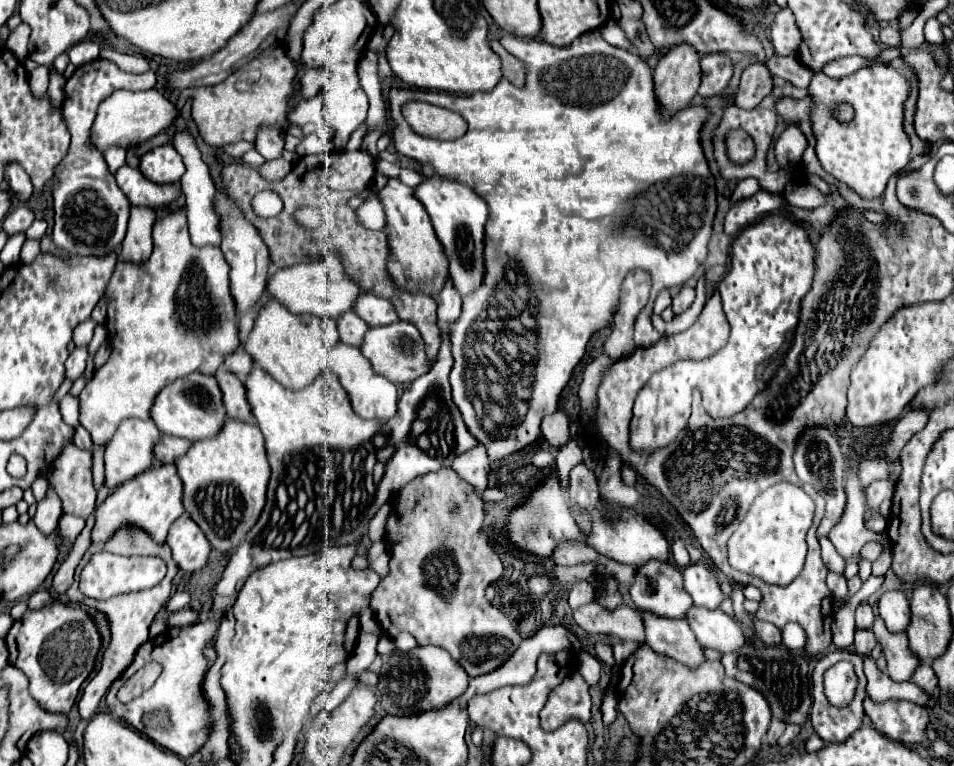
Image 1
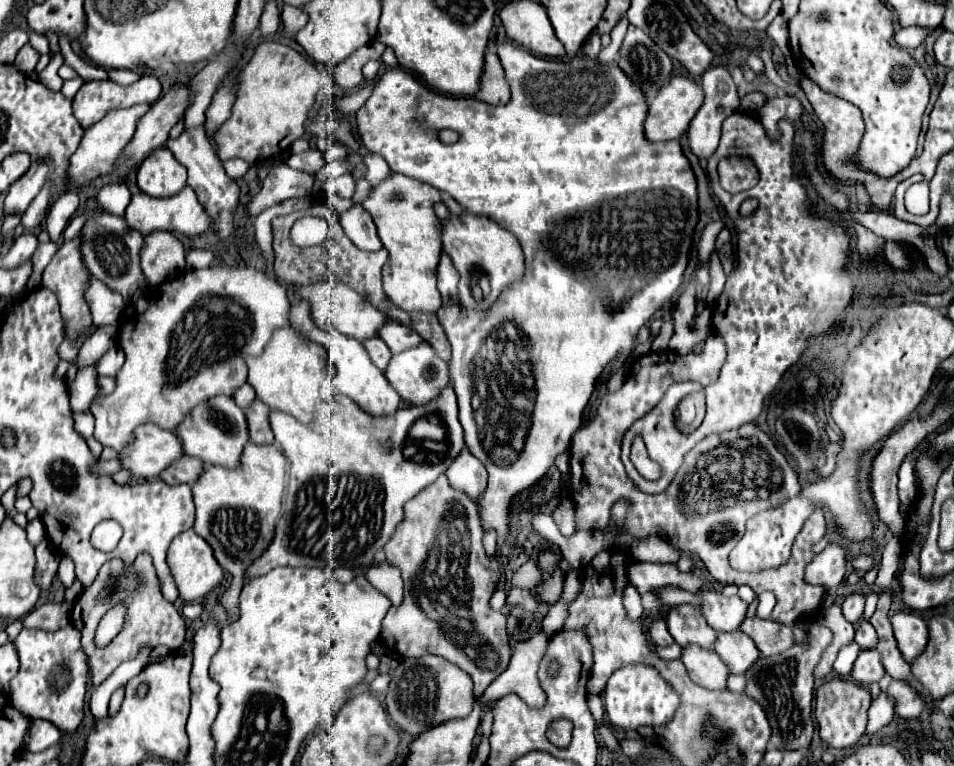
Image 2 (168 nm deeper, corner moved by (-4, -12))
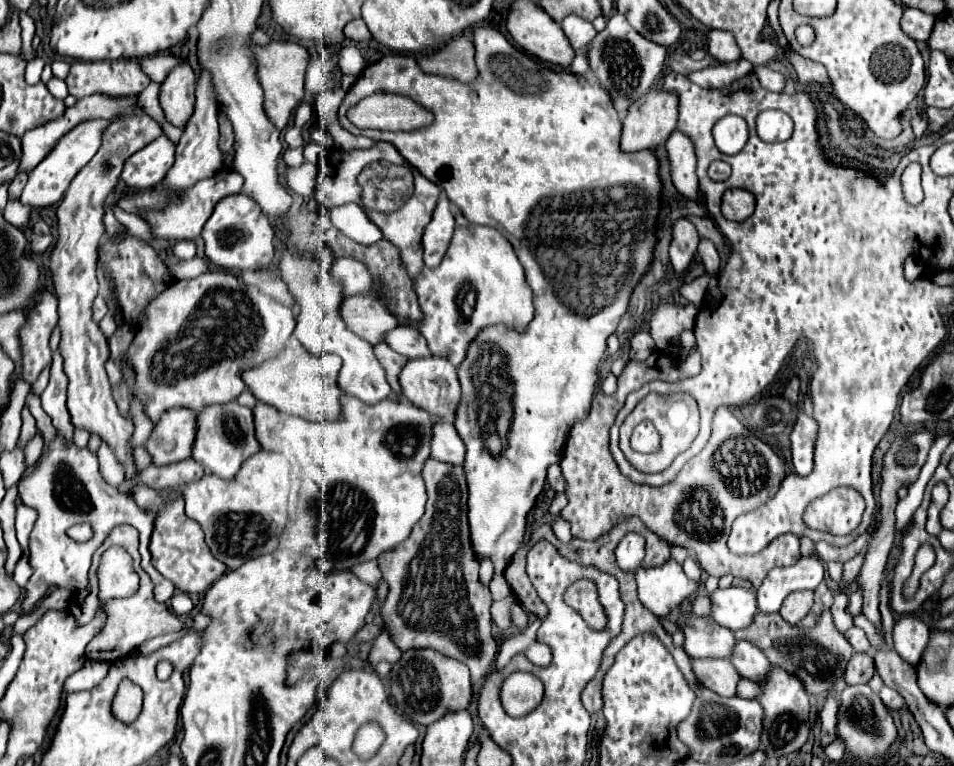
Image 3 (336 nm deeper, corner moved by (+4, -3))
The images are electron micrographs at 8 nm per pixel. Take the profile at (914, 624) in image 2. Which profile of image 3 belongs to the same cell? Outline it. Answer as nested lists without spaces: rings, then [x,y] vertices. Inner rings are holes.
[[[901,617],[893,629],[895,651],[913,667],[919,665],[921,655],[929,643],[929,627],[915,617]]]

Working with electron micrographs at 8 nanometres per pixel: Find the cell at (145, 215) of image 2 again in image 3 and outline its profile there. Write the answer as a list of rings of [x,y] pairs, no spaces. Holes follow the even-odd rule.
[[[223,167],[221,171],[217,171],[217,175],[203,179],[201,183],[195,183],[195,187],[191,187],[185,193],[185,199],[181,199],[181,203],[173,203],[173,207],[167,207],[165,211],[161,211],[161,215],[153,215],[153,219],[147,219],[147,223],[151,223],[157,239],[169,239],[169,241],[197,239],[201,235],[201,227],[213,213],[213,207],[223,197],[237,193],[241,193],[241,175],[237,175],[237,171],[233,171],[231,167]]]

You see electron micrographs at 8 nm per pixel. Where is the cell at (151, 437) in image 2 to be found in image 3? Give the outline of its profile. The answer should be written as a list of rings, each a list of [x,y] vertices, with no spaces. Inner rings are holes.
[[[185,407],[165,411],[145,445],[155,465],[171,465],[191,457],[197,433],[197,413]]]

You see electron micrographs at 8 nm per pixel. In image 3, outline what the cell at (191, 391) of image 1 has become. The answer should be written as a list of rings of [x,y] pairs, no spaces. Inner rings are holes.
[[[237,401],[207,407],[201,413],[201,419],[197,421],[197,443],[193,445],[193,459],[203,465],[205,473],[217,475],[225,481],[235,479],[245,459],[261,451],[259,441],[255,439],[255,425],[253,425],[253,411],[247,407],[241,407]]]

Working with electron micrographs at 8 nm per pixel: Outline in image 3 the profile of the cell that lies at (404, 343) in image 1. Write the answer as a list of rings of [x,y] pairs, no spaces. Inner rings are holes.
[[[429,357],[429,359],[411,359],[407,361],[407,367],[401,371],[399,375],[401,387],[403,387],[403,395],[419,409],[427,411],[433,417],[445,419],[445,421],[453,421],[455,413],[457,413],[457,405],[461,401],[461,383],[459,383],[459,375],[457,369],[439,357]]]

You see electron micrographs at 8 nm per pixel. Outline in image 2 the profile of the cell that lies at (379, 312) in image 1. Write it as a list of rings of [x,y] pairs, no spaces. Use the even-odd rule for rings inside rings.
[[[387,318],[385,324],[379,328],[379,338],[389,346],[389,350],[393,354],[403,352],[405,348],[411,348],[413,344],[421,342],[421,336],[417,336],[417,332],[413,332],[411,328]]]

